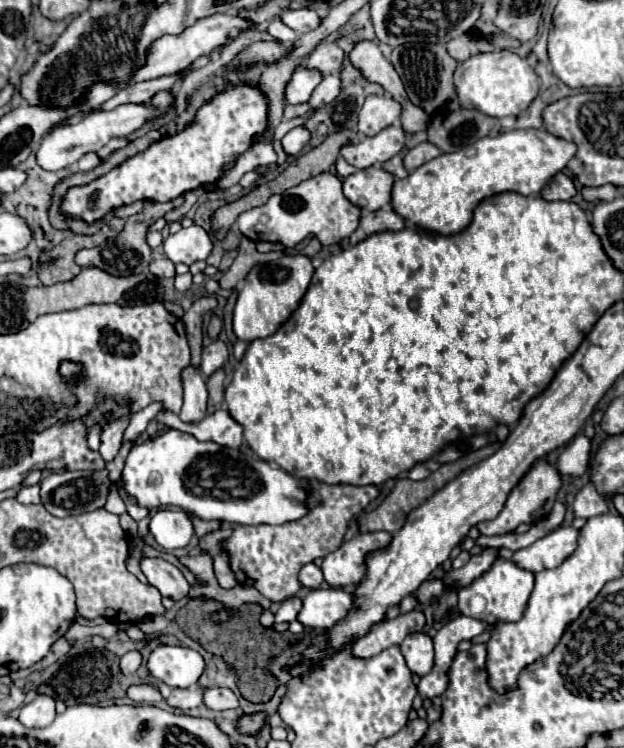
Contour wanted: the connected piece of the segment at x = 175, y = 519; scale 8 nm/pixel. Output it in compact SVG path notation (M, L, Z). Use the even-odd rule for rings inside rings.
M160 509L150 519L150 533L166 551L186 547L194 535L190 517L184 511Z

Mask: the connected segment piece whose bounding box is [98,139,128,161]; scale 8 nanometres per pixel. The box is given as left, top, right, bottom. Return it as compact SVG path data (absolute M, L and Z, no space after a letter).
M110 139L110 141L108 141L108 143L98 151L98 157L104 161L104 159L114 151L114 149L120 149L120 147L124 147L126 143L128 143L128 139Z

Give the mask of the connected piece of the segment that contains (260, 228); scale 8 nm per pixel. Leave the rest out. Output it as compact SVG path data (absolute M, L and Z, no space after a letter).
M322 173L288 189L284 195L272 195L268 203L246 211L236 223L240 231L252 241L278 241L286 247L294 247L304 237L314 235L322 245L334 245L356 231L360 223L360 207L352 205L344 197L338 175Z

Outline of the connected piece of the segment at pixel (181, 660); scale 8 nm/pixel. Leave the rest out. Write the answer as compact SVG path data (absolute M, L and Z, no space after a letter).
M160 645L148 659L150 673L170 687L194 687L204 673L204 659L186 647Z

